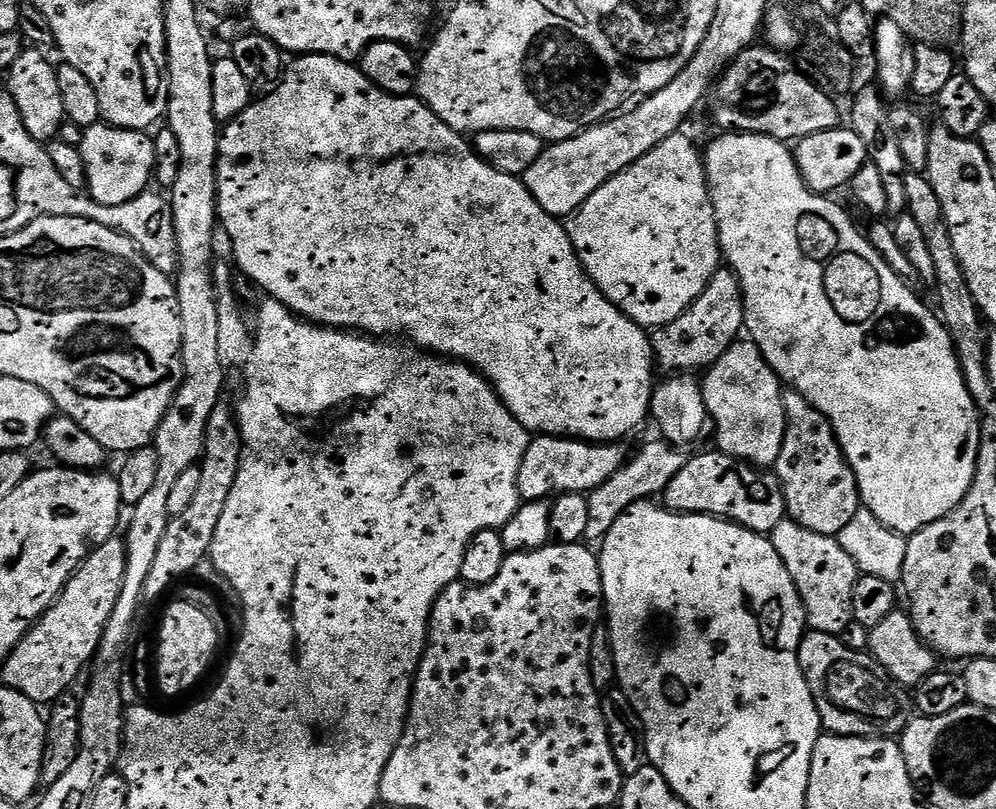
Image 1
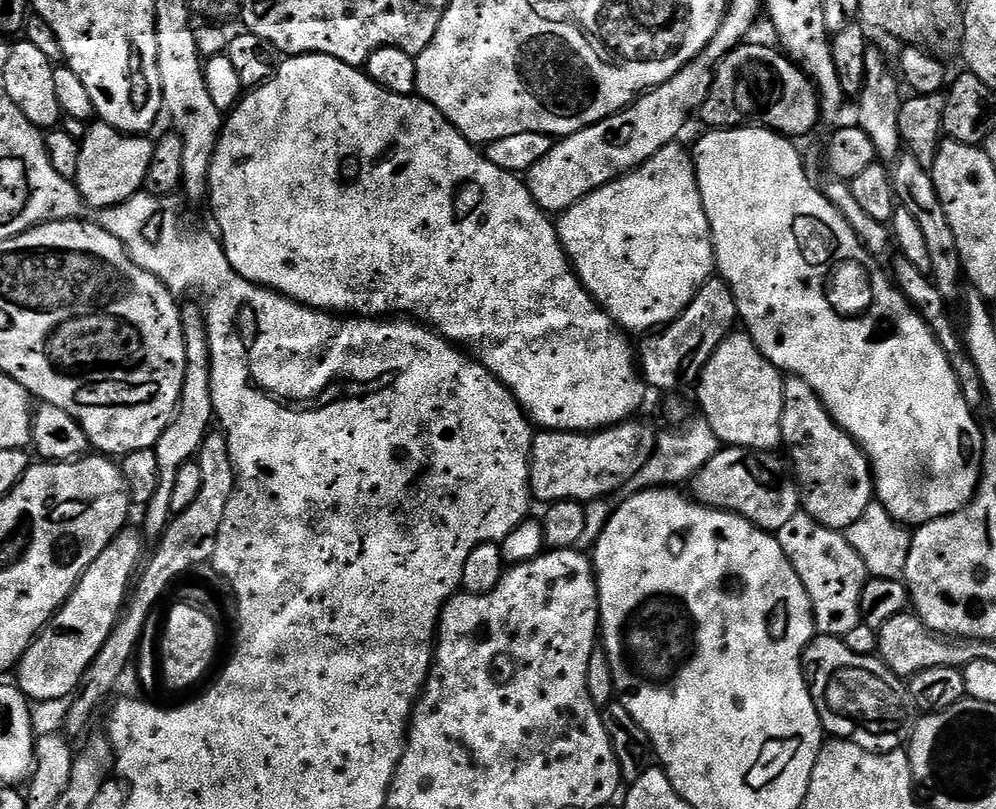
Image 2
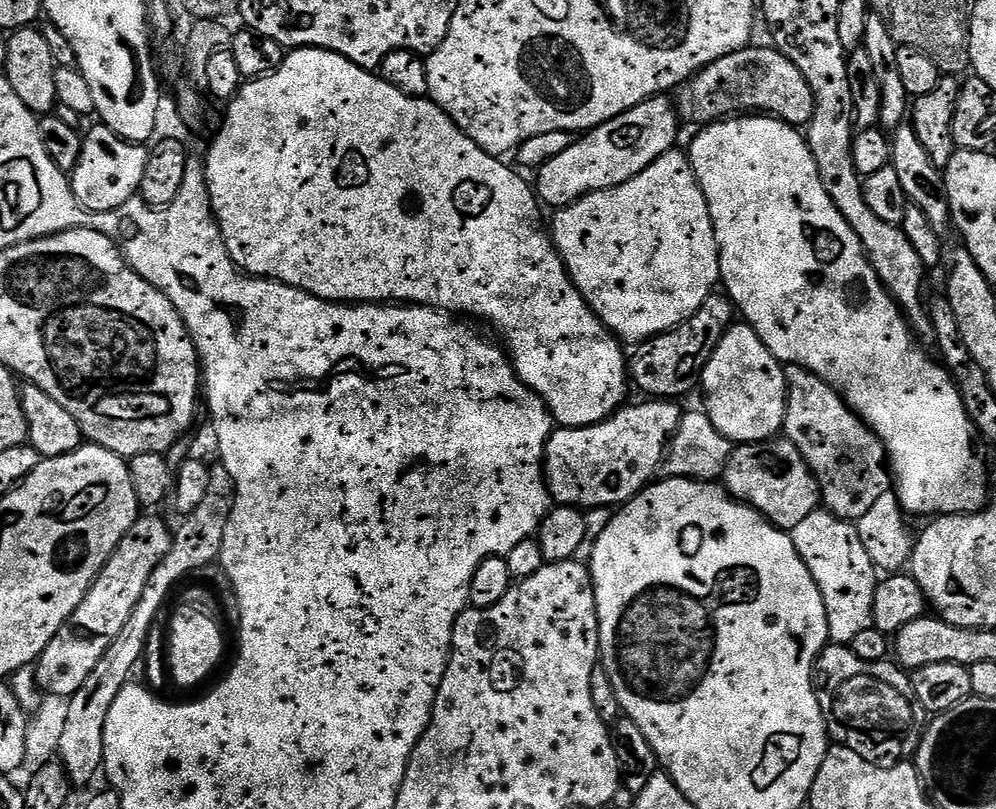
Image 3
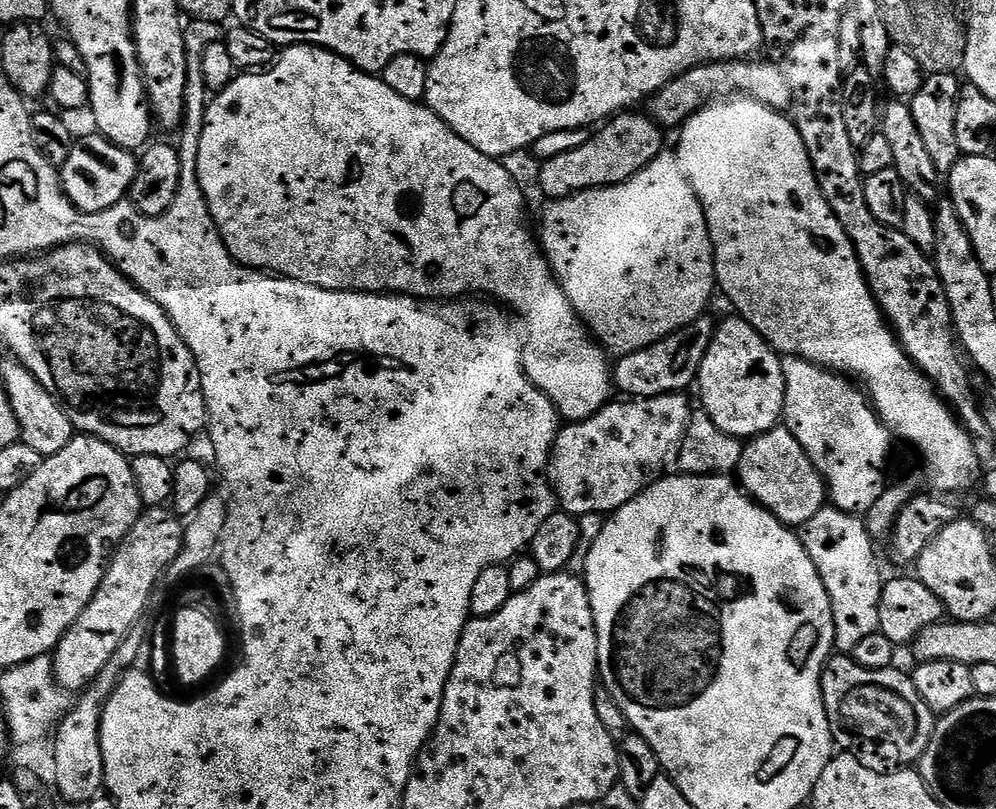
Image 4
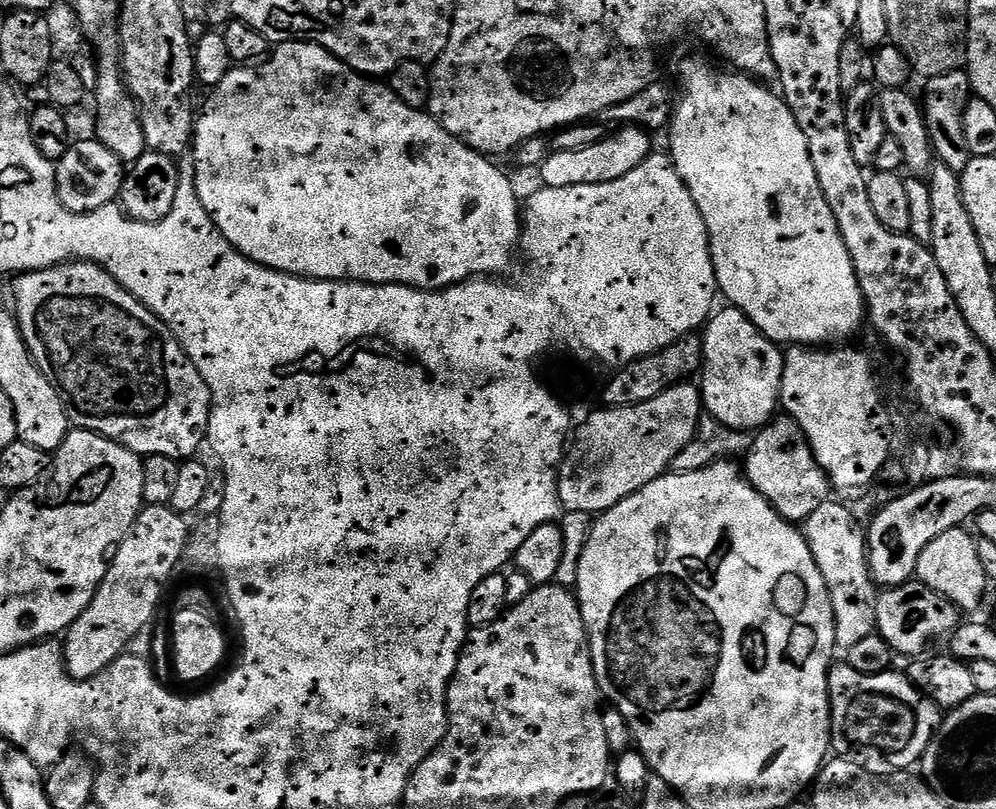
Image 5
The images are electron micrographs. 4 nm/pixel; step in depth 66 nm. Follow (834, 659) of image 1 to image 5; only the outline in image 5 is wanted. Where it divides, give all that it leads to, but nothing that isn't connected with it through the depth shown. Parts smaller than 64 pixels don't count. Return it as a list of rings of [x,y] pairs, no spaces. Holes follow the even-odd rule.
[[[847,662],[833,663],[828,670],[828,704],[832,707],[830,744],[843,759],[854,762],[872,776],[892,778],[911,764],[919,765],[924,752],[936,736],[942,719],[941,709],[913,686],[903,671],[889,670],[882,674],[858,674]]]

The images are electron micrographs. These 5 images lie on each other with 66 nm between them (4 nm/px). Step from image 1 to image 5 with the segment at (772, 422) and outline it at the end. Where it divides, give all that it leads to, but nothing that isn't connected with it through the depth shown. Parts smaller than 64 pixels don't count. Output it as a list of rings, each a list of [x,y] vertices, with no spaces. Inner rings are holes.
[[[722,308],[702,329],[704,362],[698,387],[707,415],[735,431],[751,433],[769,423],[780,408],[784,352],[776,349],[779,347],[767,340],[742,310]]]

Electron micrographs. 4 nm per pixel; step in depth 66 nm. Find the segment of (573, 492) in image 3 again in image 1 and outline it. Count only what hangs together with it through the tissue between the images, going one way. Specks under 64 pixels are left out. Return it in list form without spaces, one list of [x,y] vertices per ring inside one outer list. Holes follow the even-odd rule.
[[[537,435],[529,439],[528,449],[522,458],[522,466],[518,466],[518,494],[524,502],[544,502],[566,492],[583,492],[589,494],[596,487],[602,486],[608,479],[613,478],[616,471],[626,463],[626,455],[616,442],[598,444],[575,438],[562,436]]]

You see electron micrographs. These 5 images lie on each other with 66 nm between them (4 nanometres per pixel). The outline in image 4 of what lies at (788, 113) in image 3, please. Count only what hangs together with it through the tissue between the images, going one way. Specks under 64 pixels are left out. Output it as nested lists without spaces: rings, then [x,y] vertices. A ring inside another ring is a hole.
[[[741,58],[739,60],[718,60],[707,64],[699,64],[674,78],[659,92],[648,97],[646,101],[647,115],[661,129],[679,129],[695,112],[708,107],[713,102],[729,98],[747,98],[757,100],[777,110],[788,110],[793,107],[790,82],[786,82],[786,74],[774,63],[756,60],[760,58]]]

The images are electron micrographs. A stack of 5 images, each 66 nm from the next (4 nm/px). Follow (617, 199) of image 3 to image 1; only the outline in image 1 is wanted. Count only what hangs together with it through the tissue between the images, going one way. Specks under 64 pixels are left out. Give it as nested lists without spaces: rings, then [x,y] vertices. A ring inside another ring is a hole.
[[[683,131],[676,132],[670,138],[666,138],[666,142],[662,142],[654,150],[650,150],[650,154],[638,158],[638,162],[634,162],[626,170],[622,170],[614,178],[610,178],[581,208],[576,209],[566,224],[568,237],[572,239],[572,245],[580,259],[580,265],[584,267],[584,273],[595,282],[596,289],[607,300],[614,302],[614,306],[618,306],[618,310],[622,310],[622,314],[629,316],[635,324],[645,330],[655,330],[674,322],[674,318],[683,314],[702,294],[702,290],[706,290],[710,278],[722,264],[720,231],[716,229],[716,215],[708,193],[708,176],[704,173],[702,152],[701,149],[698,150],[692,145],[690,137],[684,135]]]

